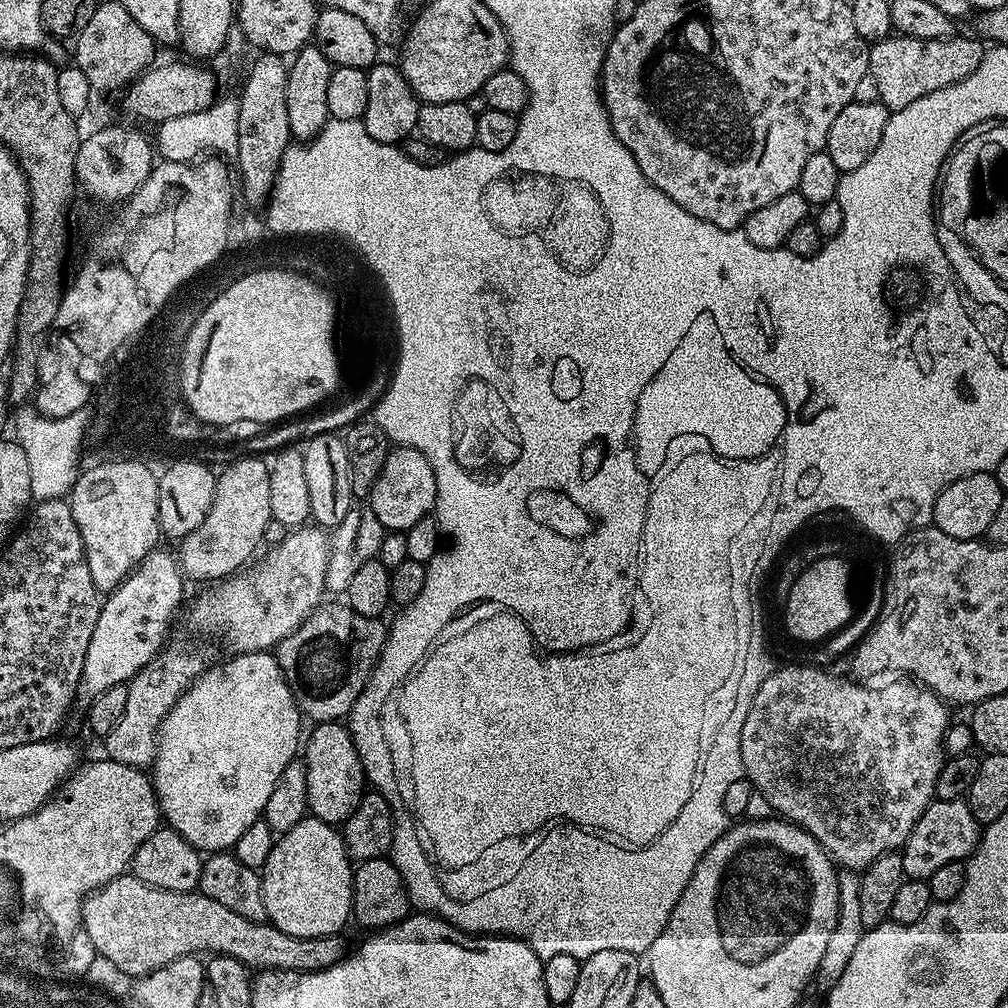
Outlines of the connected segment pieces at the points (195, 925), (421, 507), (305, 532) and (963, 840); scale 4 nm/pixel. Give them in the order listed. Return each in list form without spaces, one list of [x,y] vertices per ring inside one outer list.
[[[131,874],[106,882],[85,898],[82,909],[82,929],[90,936],[97,956],[108,958],[131,978],[143,978],[154,970],[167,968],[169,964],[183,961],[183,956],[188,956],[191,952],[233,956],[241,960],[250,970],[273,968],[295,972],[317,972],[334,966],[350,951],[350,944],[343,940],[345,938],[343,935],[298,938],[294,934],[286,934],[278,930],[270,923],[242,918],[242,914],[234,914],[234,910],[222,906],[222,902],[214,902],[214,898],[206,898],[198,890],[195,892],[162,890],[142,882],[137,876]]]
[[[393,447],[366,497],[366,504],[371,508],[374,518],[382,522],[384,529],[407,532],[410,526],[414,526],[414,522],[429,515],[436,506],[436,483],[430,462],[426,462],[426,458],[418,454],[418,450]]]
[[[301,526],[289,531],[286,539],[275,545],[265,560],[257,559],[251,566],[217,583],[216,592],[198,601],[192,612],[193,626],[210,636],[228,636],[228,644],[233,648],[231,651],[236,654],[275,649],[276,645],[294,634],[294,630],[298,630],[298,626],[302,626],[302,622],[306,622],[325,599],[329,543],[329,533],[319,526]]]
[[[933,799],[922,818],[918,818],[914,830],[910,830],[910,838],[906,838],[900,852],[905,877],[909,880],[927,880],[934,870],[938,870],[938,866],[946,866],[946,862],[967,861],[980,843],[981,835],[981,825],[977,824],[967,799]]]

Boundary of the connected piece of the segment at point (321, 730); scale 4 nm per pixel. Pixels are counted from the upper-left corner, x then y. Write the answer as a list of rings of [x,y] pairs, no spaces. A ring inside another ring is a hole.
[[[320,722],[313,728],[316,729],[309,736],[307,733],[306,743],[302,748],[308,811],[322,822],[340,826],[350,818],[350,814],[354,814],[358,802],[364,796],[364,767],[352,741],[352,733],[343,723]]]

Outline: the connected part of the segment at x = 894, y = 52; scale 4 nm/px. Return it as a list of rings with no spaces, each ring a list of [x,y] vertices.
[[[889,34],[875,41],[868,49],[868,76],[870,84],[872,80],[876,87],[875,95],[880,103],[889,110],[905,108],[910,106],[910,102],[918,102],[918,98],[926,98],[926,94],[934,94],[934,90],[942,90],[974,74],[986,48],[979,39],[969,36],[953,34],[946,38],[927,40]]]

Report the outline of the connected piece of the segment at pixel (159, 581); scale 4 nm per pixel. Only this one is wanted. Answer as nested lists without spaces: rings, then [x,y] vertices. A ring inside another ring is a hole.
[[[153,550],[100,605],[98,626],[90,634],[90,646],[82,670],[79,695],[95,698],[116,685],[127,685],[142,666],[149,664],[165,647],[168,627],[176,607],[184,600],[185,577],[179,559],[168,552]]]

